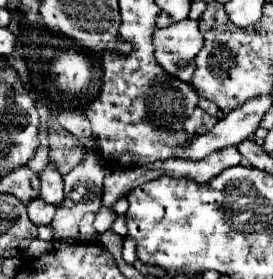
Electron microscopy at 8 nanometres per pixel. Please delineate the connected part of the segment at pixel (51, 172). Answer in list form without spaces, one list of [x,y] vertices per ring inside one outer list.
[[[47,164],[47,168],[41,172],[39,180],[41,180],[39,198],[53,206],[59,206],[63,202],[63,178],[57,172],[55,164]]]

